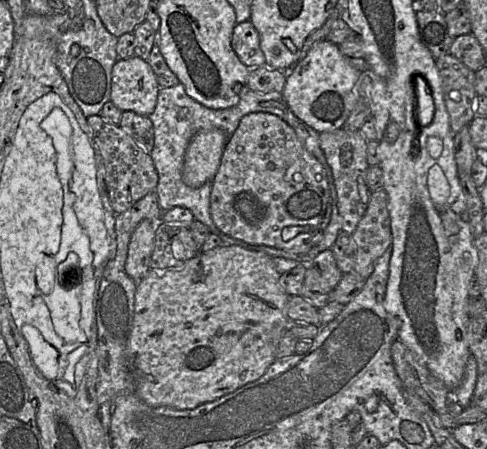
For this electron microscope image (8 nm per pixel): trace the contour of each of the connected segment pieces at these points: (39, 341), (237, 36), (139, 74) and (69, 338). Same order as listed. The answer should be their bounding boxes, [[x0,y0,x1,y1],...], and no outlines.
[[21,324,58,380],[232,20,266,69],[110,55,159,116],[43,284,87,343]]

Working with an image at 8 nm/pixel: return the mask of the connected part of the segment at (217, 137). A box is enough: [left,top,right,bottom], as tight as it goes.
[182,130,229,188]

